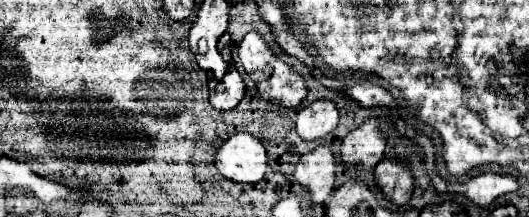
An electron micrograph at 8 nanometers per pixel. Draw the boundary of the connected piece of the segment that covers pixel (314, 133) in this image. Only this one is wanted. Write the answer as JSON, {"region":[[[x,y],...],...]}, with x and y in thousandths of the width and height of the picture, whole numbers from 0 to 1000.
{"region":[[[595,461],[561,516],[561,618],[573,645],[618,627],[641,571],[641,498],[626,461]]]}

